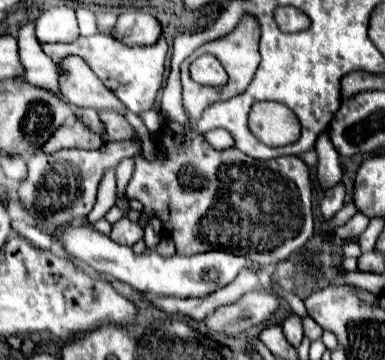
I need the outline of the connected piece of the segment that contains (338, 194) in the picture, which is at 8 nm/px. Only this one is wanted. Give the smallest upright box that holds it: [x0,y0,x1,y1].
[322,183,346,217]

